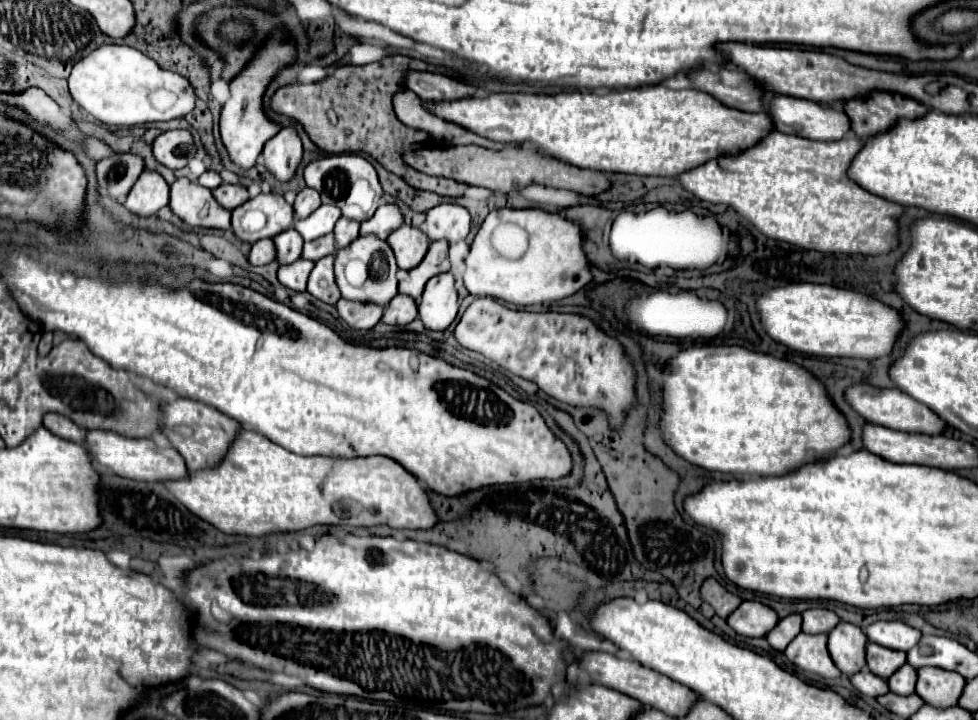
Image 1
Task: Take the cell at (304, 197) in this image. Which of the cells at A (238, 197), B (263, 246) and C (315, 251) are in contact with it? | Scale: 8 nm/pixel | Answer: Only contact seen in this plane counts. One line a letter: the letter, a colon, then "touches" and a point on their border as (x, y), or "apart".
A: apart
B: apart
C: apart

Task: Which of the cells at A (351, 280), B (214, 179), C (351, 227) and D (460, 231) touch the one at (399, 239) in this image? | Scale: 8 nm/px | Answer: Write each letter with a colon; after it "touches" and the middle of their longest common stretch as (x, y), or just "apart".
A: touches (393, 253)
B: apart
C: apart
D: touches (426, 235)

